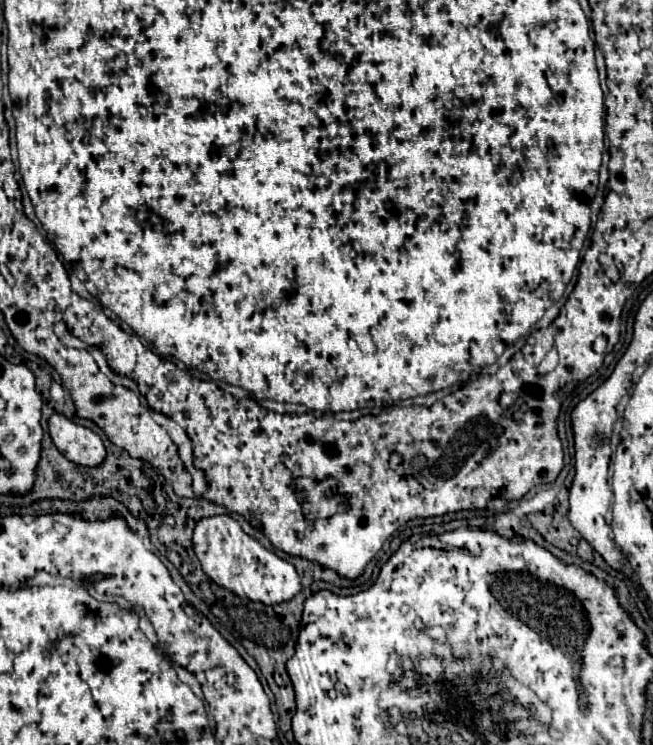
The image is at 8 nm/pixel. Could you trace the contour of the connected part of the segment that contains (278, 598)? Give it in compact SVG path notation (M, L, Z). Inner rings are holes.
M229 515L199 519L193 531L193 549L205 575L239 597L261 601L265 605L277 605L293 599L301 591L301 579L295 567L273 551L265 549L257 539L249 537Z

